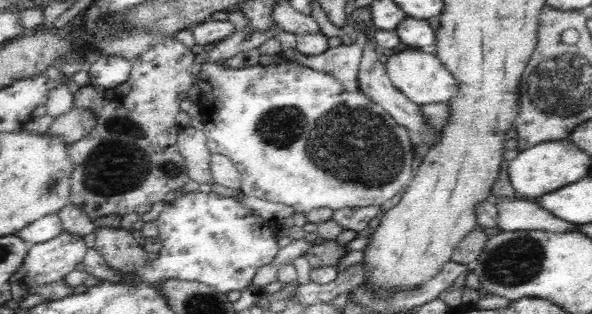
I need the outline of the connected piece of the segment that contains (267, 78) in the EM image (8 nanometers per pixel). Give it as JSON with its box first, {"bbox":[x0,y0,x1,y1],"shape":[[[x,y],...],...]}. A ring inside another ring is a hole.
{"bbox":[193,59,413,212],"shape":[[[287,59],[281,63],[271,63],[269,65],[257,64],[245,68],[225,67],[225,61],[215,61],[215,63],[203,63],[201,71],[194,79],[193,85],[198,85],[201,96],[198,101],[202,115],[203,131],[207,136],[207,147],[212,153],[219,153],[228,157],[242,175],[242,185],[240,191],[249,196],[257,197],[266,201],[277,202],[293,207],[296,212],[309,212],[321,207],[329,207],[333,212],[343,207],[369,207],[369,205],[381,205],[395,195],[400,193],[405,187],[411,184],[413,174],[413,133],[407,128],[399,125],[389,112],[378,103],[371,101],[363,92],[351,93],[345,86],[328,73],[311,69],[309,66],[301,65],[297,61],[291,63]]]}

